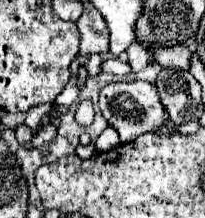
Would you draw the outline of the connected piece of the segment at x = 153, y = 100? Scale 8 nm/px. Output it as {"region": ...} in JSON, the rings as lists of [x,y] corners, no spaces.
{"region":[[[134,80],[134,82],[110,82],[102,88],[100,92],[100,112],[108,120],[108,124],[118,132],[120,142],[134,142],[136,136],[144,132],[154,132],[158,130],[166,120],[166,110],[160,104],[160,96],[154,84],[144,82],[144,80]]]}

